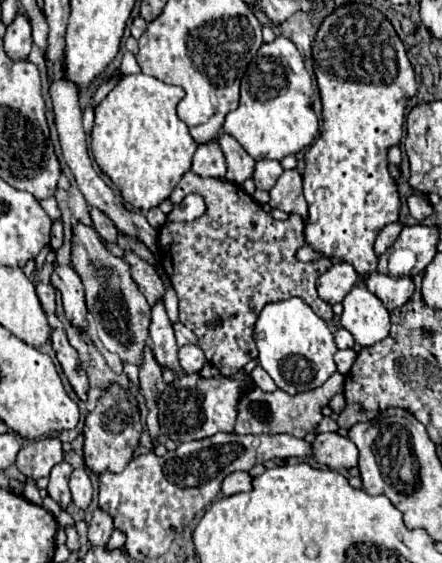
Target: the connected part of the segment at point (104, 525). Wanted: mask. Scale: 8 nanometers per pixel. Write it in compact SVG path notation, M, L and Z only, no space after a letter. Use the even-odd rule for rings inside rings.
M94 510L94 516L92 516L92 522L88 526L88 540L92 544L106 544L110 534L114 530L114 520L108 512L104 510Z

